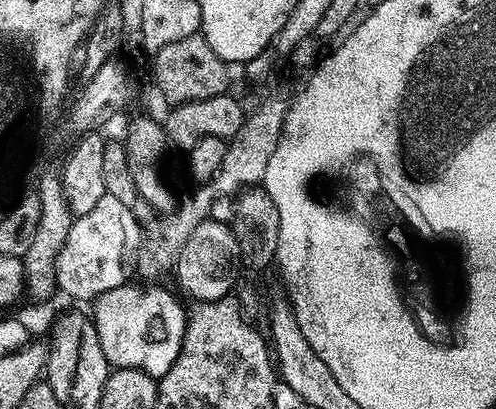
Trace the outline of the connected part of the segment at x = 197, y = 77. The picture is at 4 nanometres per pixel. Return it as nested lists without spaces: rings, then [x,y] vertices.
[[[201,33],[183,37],[172,45],[164,45],[164,49],[153,52],[152,59],[154,83],[170,105],[204,101],[208,97],[227,94],[231,68],[214,52]]]

